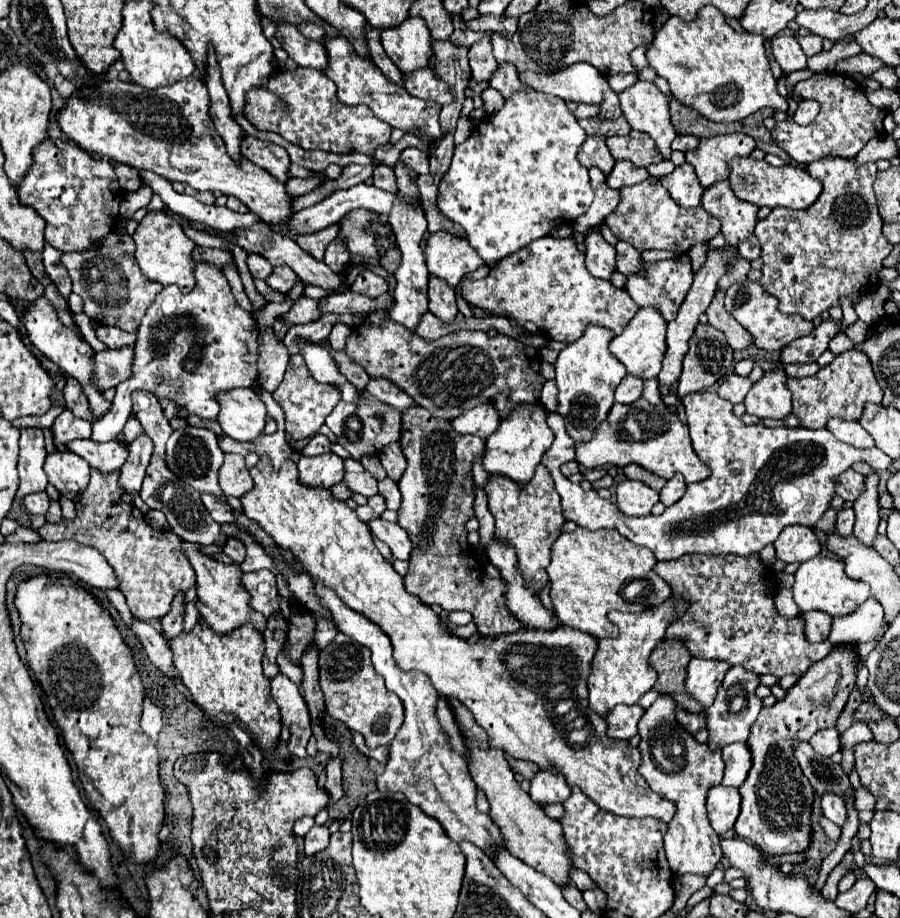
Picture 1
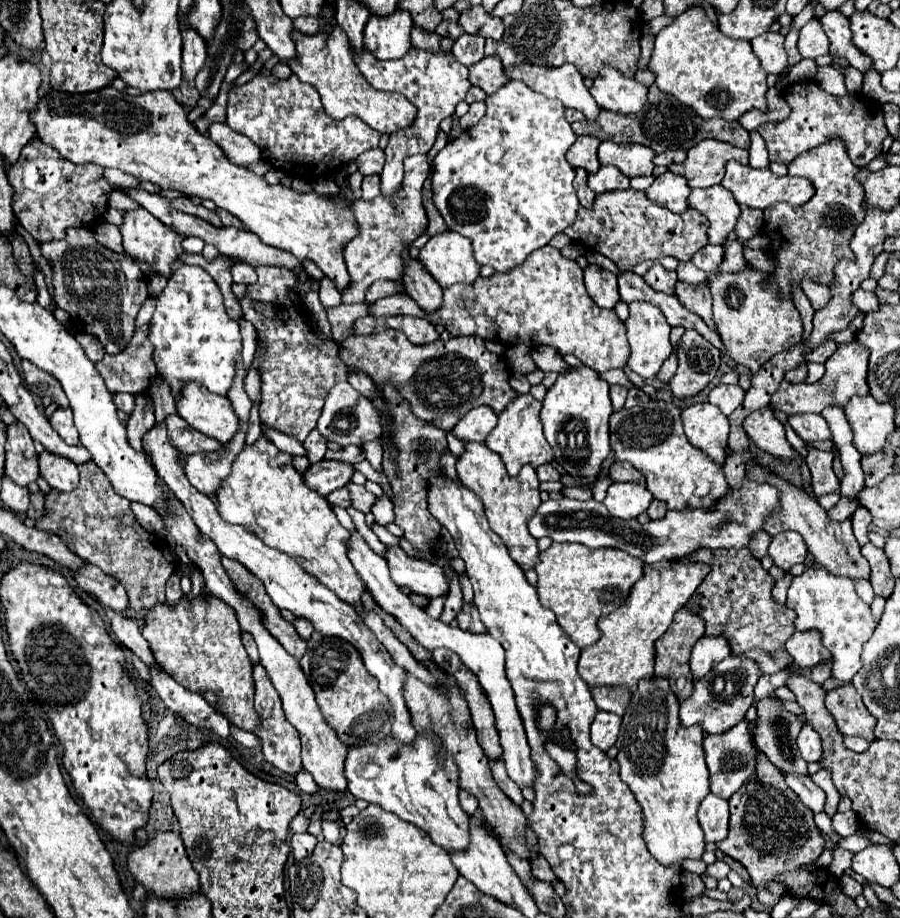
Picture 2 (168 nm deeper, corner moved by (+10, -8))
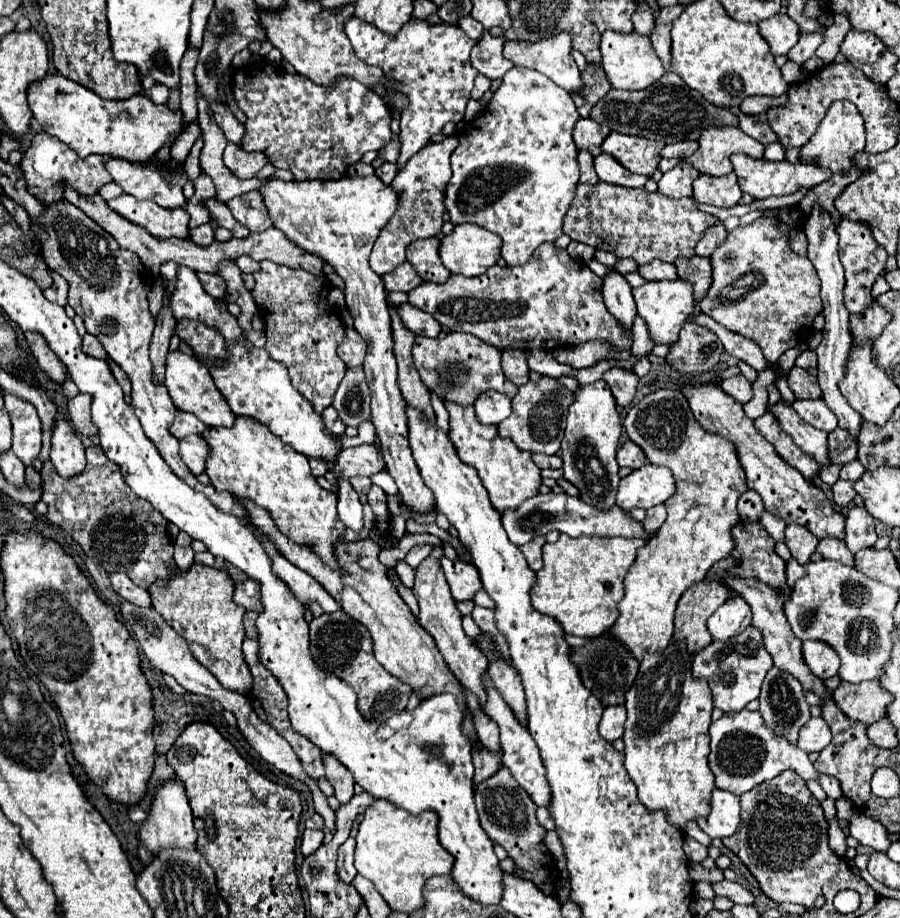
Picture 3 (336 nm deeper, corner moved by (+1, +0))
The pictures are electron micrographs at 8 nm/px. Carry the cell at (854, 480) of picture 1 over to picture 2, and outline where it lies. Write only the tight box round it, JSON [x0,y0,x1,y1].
[806,447,840,497]

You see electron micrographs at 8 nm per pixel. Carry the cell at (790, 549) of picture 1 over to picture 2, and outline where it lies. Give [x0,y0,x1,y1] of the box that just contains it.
[768,531,806,571]

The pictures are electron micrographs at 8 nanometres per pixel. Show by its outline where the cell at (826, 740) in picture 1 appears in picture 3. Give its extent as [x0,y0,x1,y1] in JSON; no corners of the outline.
[797,719,831,751]

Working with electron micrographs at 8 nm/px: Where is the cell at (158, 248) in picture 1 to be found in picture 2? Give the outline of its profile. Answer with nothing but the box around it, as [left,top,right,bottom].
[120,209,182,279]

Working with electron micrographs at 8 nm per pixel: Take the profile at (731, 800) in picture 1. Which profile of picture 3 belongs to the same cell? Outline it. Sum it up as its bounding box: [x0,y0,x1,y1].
[697,789,739,837]

